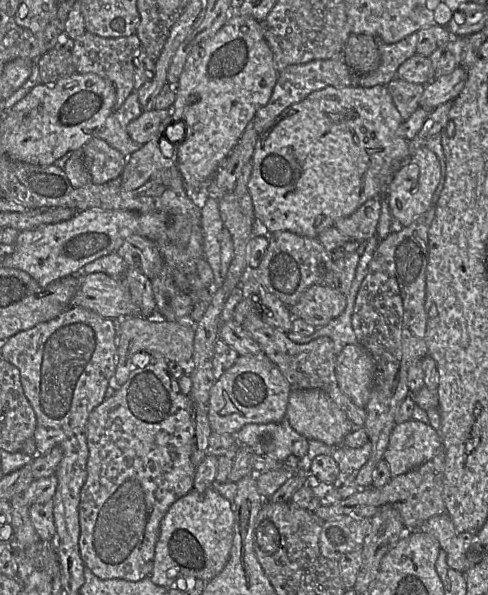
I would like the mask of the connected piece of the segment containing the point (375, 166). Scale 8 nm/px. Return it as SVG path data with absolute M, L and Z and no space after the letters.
M385 85L343 88L328 86L311 93L303 101L288 107L260 134L255 146L252 158L253 169L248 188L253 200L257 225L260 225L268 235L280 231L290 231L301 236L317 239L324 230L335 226L338 219L350 216L366 201L387 193L386 189L390 179L398 169L407 164L411 157L409 142L399 135L399 126L402 122L403 119Z

